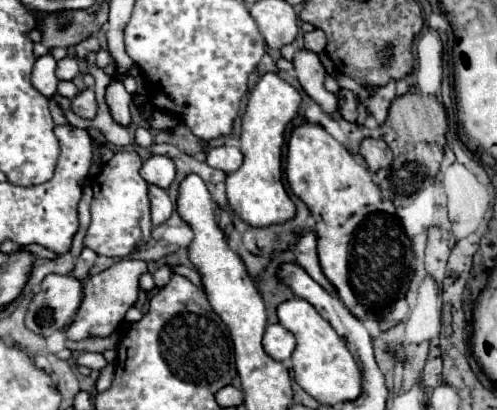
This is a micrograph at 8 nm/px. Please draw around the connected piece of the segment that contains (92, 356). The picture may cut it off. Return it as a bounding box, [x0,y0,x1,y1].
[77,352,107,370]

